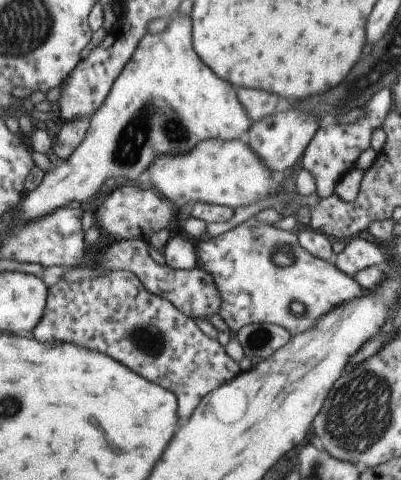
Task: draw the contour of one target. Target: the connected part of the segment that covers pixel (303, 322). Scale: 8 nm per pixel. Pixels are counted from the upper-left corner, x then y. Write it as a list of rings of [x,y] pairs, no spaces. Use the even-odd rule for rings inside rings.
[[[255,216],[219,236],[198,239],[194,245],[197,265],[213,277],[221,295],[218,315],[232,333],[248,324],[274,324],[293,336],[314,327],[319,318],[336,306],[366,295],[366,290],[354,278],[344,275],[332,262],[312,257],[304,251],[294,233],[260,223]]]

